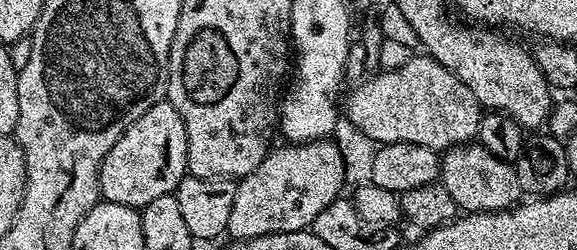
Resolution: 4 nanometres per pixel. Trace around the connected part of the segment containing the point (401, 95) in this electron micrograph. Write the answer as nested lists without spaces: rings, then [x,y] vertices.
[[[413,54],[404,65],[391,71],[379,70],[372,80],[359,84],[347,96],[345,118],[357,130],[366,134],[376,145],[409,142],[436,150],[446,150],[456,144],[474,141],[479,134],[481,106],[473,98],[473,90],[461,82],[441,62],[426,54]]]

